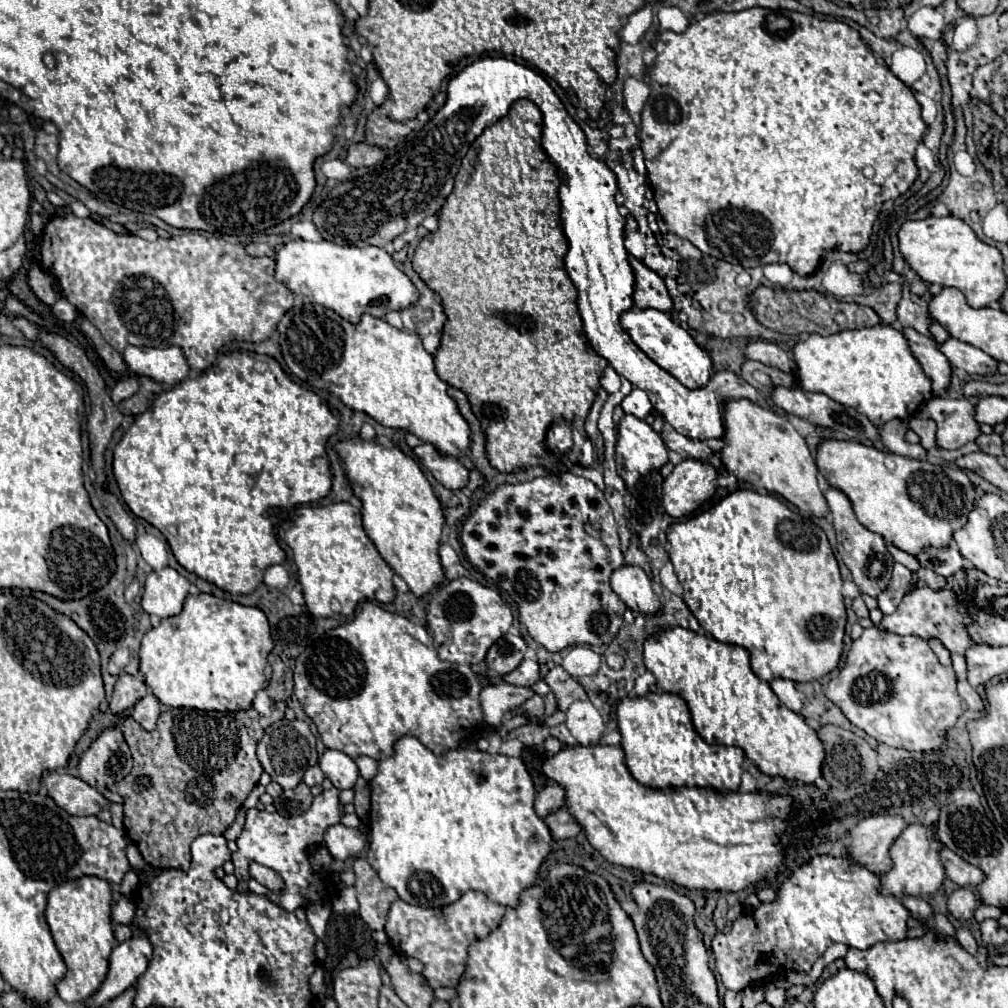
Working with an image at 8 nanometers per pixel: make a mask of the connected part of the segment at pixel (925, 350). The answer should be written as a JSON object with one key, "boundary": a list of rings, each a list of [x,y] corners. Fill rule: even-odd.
{"boundary":[[[906,328],[902,332],[910,342],[914,358],[922,364],[924,374],[932,380],[934,396],[942,396],[946,392],[946,388],[950,384],[950,376],[952,376],[952,366],[950,366],[948,358],[938,350],[936,340],[926,338],[926,336],[914,332],[912,328]]]}

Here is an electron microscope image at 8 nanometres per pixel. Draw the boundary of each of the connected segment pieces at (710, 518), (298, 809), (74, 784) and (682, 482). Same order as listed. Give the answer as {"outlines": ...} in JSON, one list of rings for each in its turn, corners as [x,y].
{"outlines":[[[[736,490],[730,496],[722,498],[718,504],[714,504],[710,510],[688,518],[684,524],[672,524],[666,530],[668,542],[670,542],[670,560],[674,564],[676,576],[684,588],[684,602],[690,608],[690,612],[696,616],[704,632],[714,636],[720,642],[726,644],[738,644],[750,652],[750,664],[754,674],[760,680],[772,682],[774,678],[786,678],[794,682],[810,682],[826,676],[832,672],[842,656],[844,650],[844,628],[846,628],[846,606],[842,598],[842,578],[840,568],[834,558],[834,552],[828,544],[828,538],[820,526],[816,526],[810,518],[804,518],[796,512],[792,512],[784,502],[780,502],[776,496],[770,494],[758,494],[754,490]]],[[[300,784],[300,786],[294,788],[294,790],[286,790],[284,796],[276,800],[276,808],[278,808],[278,812],[282,812],[282,814],[298,816],[298,814],[302,814],[304,810],[308,810],[310,802],[312,802],[310,788],[308,788],[306,784]]],[[[52,772],[42,780],[42,784],[48,790],[48,796],[66,812],[72,816],[94,816],[102,808],[108,808],[114,814],[114,826],[122,826],[122,804],[112,804],[104,794],[100,794],[96,788],[86,784],[84,780],[64,774],[64,772]]],[[[686,458],[678,466],[674,466],[672,474],[664,480],[662,506],[670,516],[682,518],[710,500],[716,488],[716,468],[704,460]]]]}

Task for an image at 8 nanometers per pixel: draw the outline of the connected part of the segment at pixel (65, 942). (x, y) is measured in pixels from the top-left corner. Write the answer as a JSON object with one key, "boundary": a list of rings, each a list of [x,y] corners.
{"boundary":[[[82,876],[74,882],[62,884],[48,894],[46,920],[52,932],[52,938],[68,966],[64,980],[58,982],[58,996],[72,1004],[84,1002],[106,978],[108,972],[108,956],[112,952],[112,944],[116,944],[112,932],[112,890],[110,884],[96,876]]]}

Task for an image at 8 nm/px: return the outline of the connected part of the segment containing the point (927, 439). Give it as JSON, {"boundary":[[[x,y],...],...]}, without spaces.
{"boundary":[[[912,420],[910,428],[920,436],[920,444],[926,449],[930,450],[936,444],[936,424],[934,420]]]}

